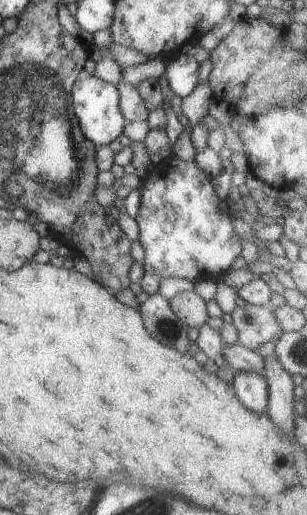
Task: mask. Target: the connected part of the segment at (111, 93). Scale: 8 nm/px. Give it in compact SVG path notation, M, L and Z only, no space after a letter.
M83 72L73 84L70 98L73 104L72 114L76 115L76 122L79 124L81 133L97 147L109 145L123 133L127 120L120 112L117 85L100 80L98 77L91 77Z

